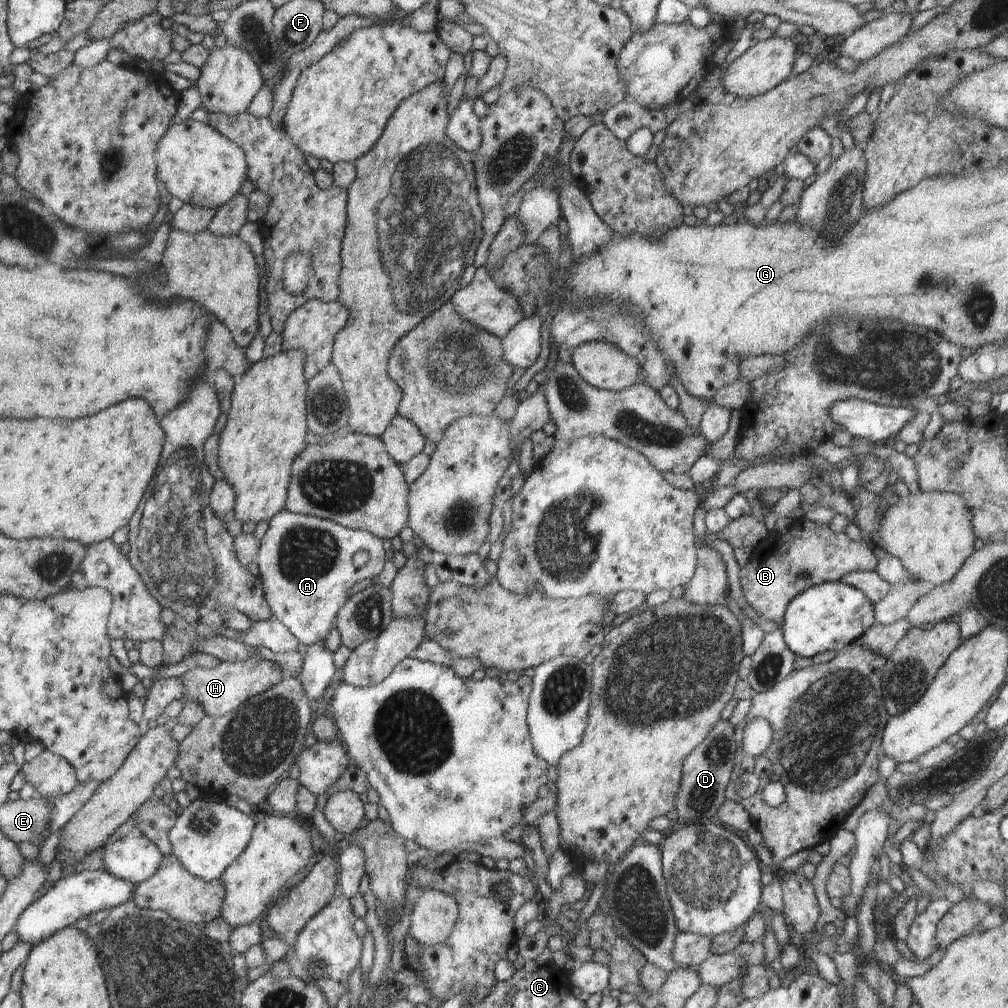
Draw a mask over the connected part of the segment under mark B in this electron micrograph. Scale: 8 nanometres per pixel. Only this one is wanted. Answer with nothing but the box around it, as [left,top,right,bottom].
[740,520,878,627]

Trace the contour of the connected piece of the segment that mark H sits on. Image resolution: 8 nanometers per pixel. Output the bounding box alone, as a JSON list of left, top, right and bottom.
[178,660,283,717]

